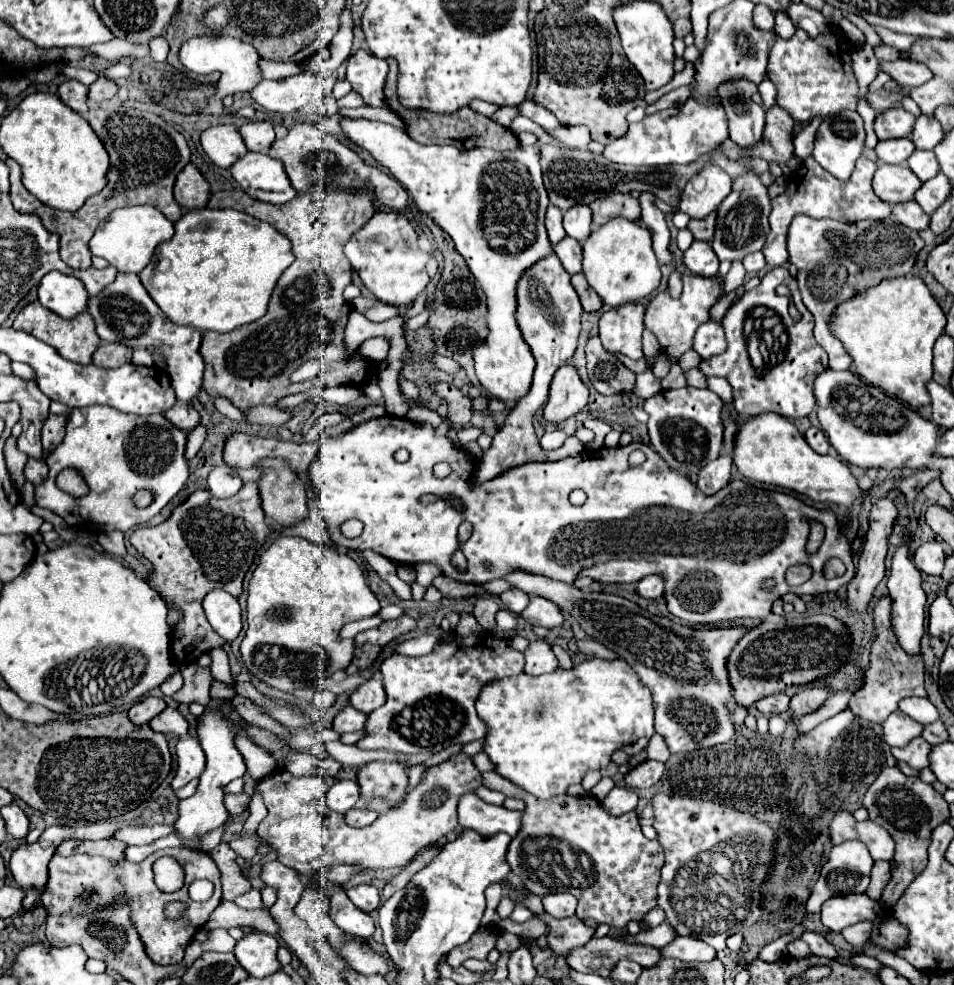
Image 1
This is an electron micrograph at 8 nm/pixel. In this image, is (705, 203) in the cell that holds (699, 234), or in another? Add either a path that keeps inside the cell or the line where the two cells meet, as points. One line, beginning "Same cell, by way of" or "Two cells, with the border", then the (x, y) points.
Two cells, with the border (691, 219), (705, 220), (711, 213), (717, 211)

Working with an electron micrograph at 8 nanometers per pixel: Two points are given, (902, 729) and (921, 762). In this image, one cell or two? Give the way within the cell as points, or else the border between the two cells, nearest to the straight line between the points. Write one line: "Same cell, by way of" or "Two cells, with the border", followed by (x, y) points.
Two cells, with the border (891, 747), (904, 747), (906, 746), (906, 744), (909, 744), (914, 738), (921, 737)

